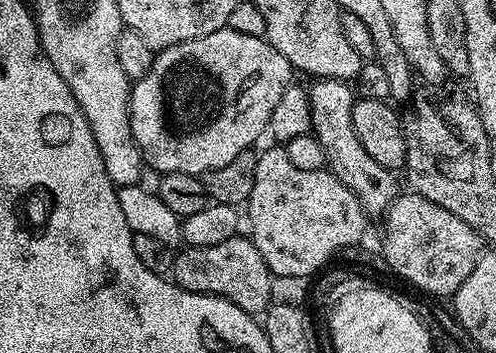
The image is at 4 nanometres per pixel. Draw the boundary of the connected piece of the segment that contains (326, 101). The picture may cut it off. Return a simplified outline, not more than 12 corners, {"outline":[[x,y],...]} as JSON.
{"outline":[[307,87],[310,130],[327,169],[365,215],[397,198],[397,175],[378,164],[352,123],[353,87]]}

